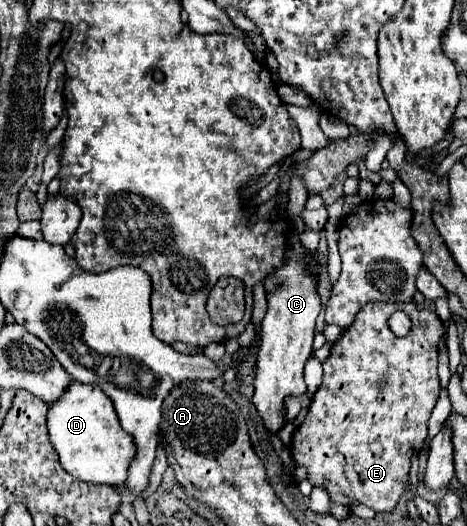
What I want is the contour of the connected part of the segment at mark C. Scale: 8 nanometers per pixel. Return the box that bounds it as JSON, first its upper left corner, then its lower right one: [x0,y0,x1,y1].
[254,239,320,435]

